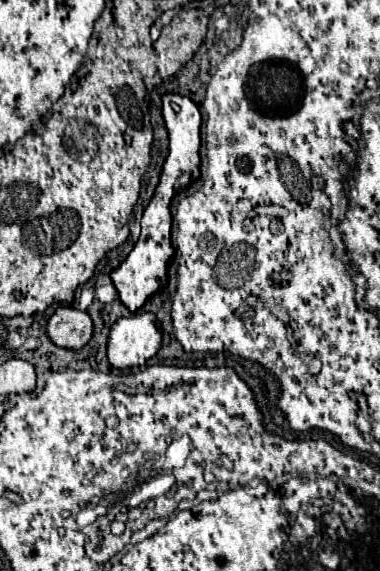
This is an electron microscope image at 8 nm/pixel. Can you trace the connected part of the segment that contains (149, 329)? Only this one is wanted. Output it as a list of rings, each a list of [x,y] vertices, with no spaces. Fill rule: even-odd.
[[[152,312],[132,314],[114,322],[108,334],[108,362],[114,368],[142,366],[162,344],[162,332]]]

